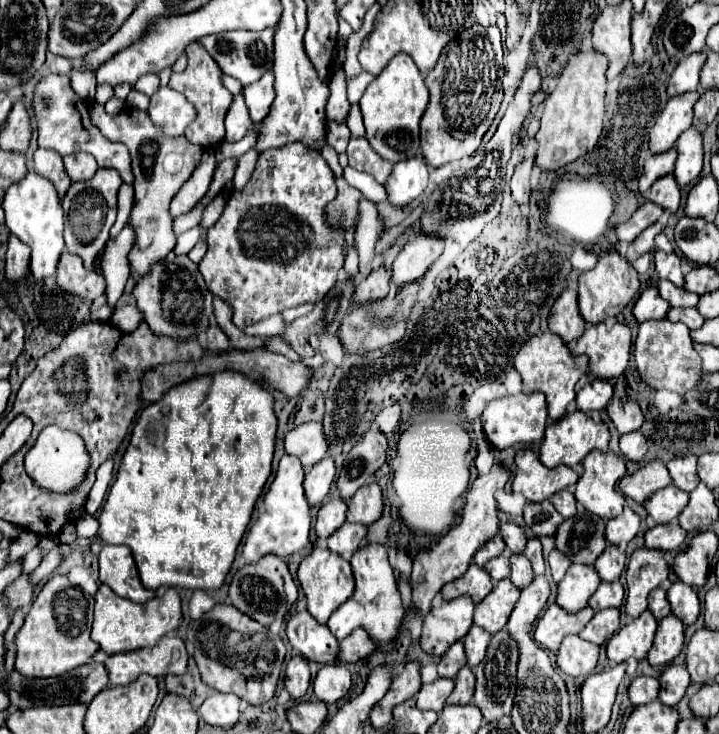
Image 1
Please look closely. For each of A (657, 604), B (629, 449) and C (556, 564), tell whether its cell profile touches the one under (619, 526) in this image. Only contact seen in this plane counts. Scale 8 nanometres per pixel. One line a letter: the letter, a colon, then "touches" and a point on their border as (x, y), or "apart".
A: apart
B: apart
C: apart

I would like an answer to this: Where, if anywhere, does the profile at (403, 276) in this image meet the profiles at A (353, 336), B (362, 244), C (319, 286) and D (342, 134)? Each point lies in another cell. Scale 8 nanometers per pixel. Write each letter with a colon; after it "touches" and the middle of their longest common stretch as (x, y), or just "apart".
A: touches (409, 282)
B: apart
C: apart
D: apart

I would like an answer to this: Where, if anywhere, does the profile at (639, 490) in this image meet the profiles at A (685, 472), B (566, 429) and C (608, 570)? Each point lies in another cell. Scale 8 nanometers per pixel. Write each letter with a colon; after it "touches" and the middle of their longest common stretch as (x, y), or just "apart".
A: touches (669, 473)
B: apart
C: apart

